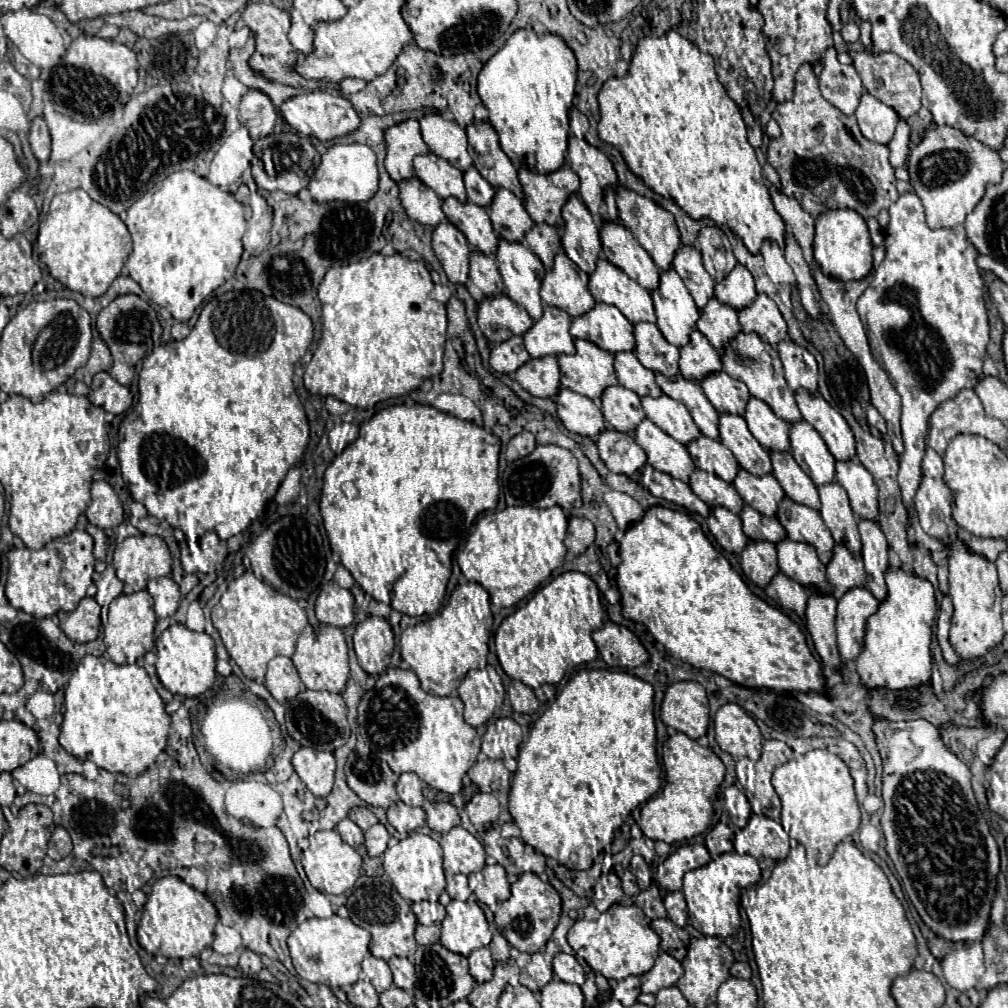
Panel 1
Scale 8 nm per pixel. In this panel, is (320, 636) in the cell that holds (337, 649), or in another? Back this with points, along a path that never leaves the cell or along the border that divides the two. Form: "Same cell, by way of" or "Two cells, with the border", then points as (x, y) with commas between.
Same cell, by way of (328, 645)

